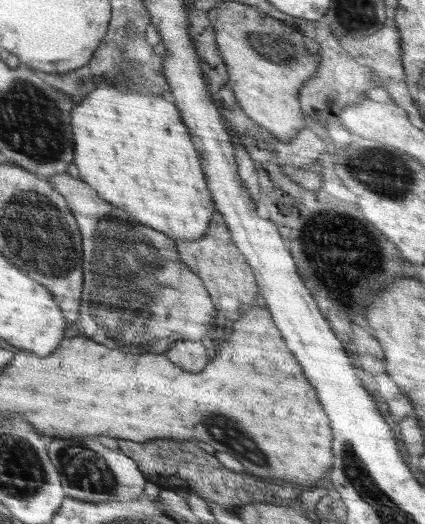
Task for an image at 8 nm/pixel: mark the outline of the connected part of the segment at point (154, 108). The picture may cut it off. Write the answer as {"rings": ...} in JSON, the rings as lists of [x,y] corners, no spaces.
{"rings":[[[107,82],[88,87],[81,97],[85,99],[79,105],[75,103],[70,111],[74,137],[72,163],[79,169],[80,181],[89,184],[101,199],[125,209],[139,223],[167,233],[169,237],[185,241],[203,237],[213,215],[213,199],[207,191],[199,157],[177,106],[161,96],[143,94],[131,88],[123,90]]]}

